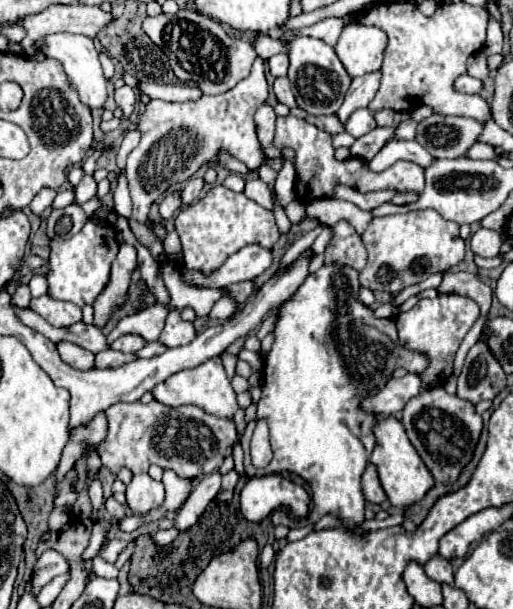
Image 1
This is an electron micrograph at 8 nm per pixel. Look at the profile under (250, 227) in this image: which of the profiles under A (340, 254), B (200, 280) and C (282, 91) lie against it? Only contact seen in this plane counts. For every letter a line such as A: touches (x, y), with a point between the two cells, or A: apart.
A: apart
B: touches (226, 259)
C: apart

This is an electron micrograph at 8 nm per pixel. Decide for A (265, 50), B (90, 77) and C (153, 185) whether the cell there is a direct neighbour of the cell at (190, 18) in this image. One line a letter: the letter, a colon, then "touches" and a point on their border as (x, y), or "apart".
A: touches (254, 47)
B: apart
C: touches (235, 84)

